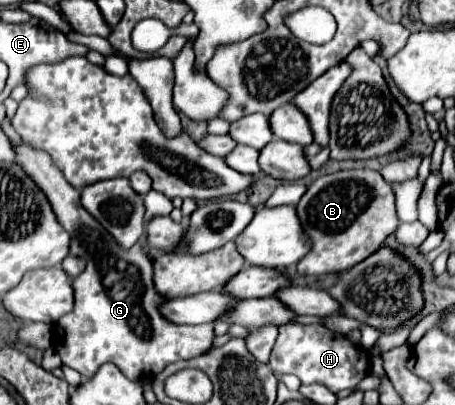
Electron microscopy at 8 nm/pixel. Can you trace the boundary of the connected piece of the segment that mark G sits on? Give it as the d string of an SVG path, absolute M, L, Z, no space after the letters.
M22 142L16 146L16 160L30 176L34 176L34 180L38 180L58 222L70 232L70 254L92 258L92 268L86 268L72 282L76 294L72 314L62 316L54 326L54 348L66 366L78 370L84 378L90 378L104 362L114 362L130 380L142 380L148 374L162 372L172 362L190 360L214 348L214 324L176 326L162 320L158 304L164 298L154 292L152 258L144 252L144 246L134 244L130 250L122 248L98 220L84 210L80 192L64 180L44 152L32 152L32 148Z

